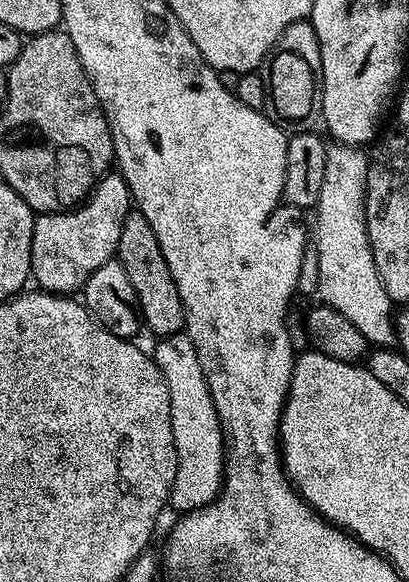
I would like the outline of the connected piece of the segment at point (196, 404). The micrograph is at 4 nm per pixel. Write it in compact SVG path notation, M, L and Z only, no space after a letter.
M179 331L173 336L160 337L156 343L157 349L152 349L151 355L159 366L167 382L167 390L171 394L171 430L177 451L175 482L171 486L168 507L174 508L177 514L184 514L207 506L221 493L221 483L225 481L225 436L221 432L221 419L211 398L207 378L203 378L203 366L199 366L199 354L195 354L195 346L189 335Z

